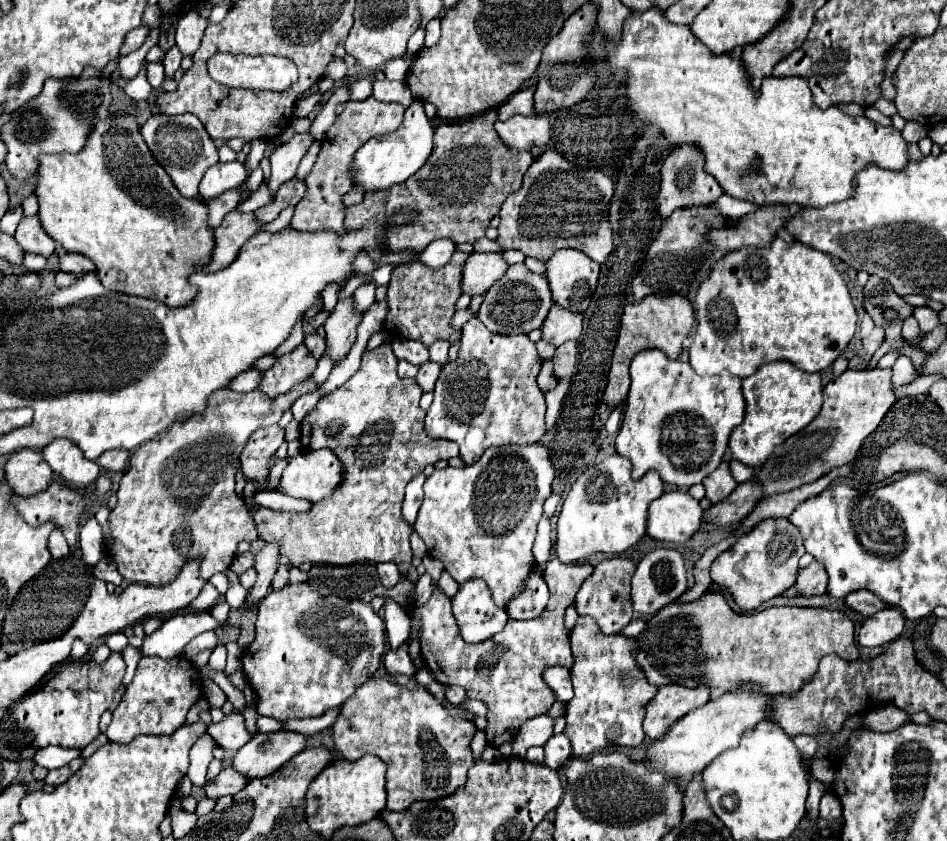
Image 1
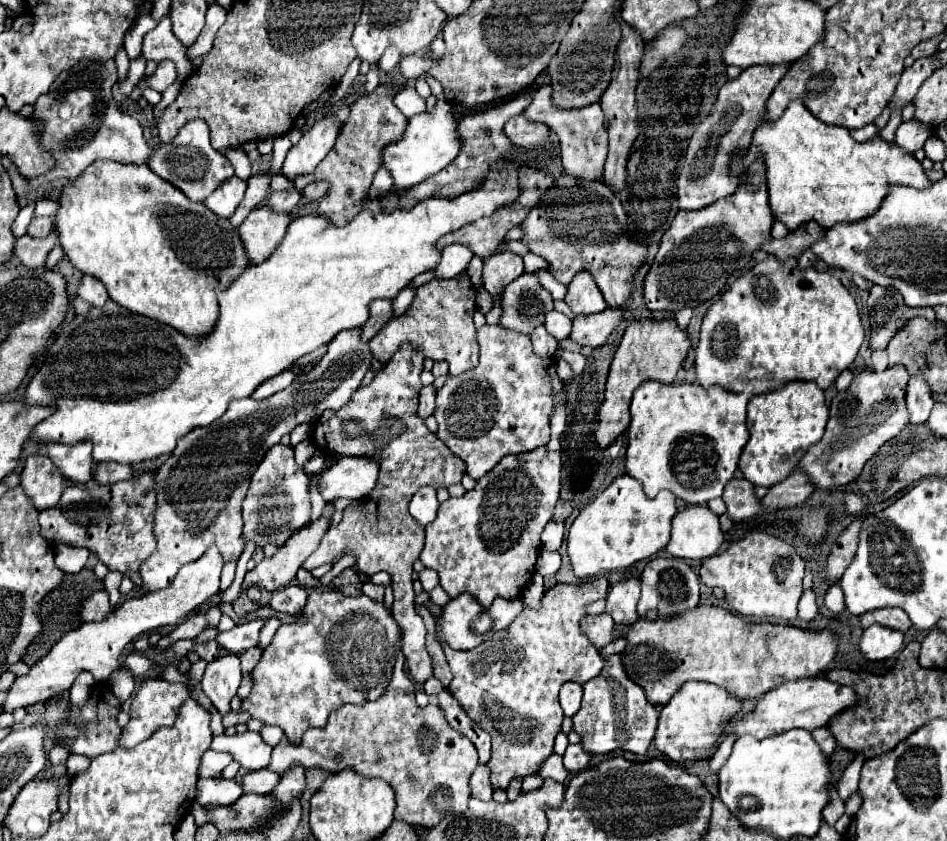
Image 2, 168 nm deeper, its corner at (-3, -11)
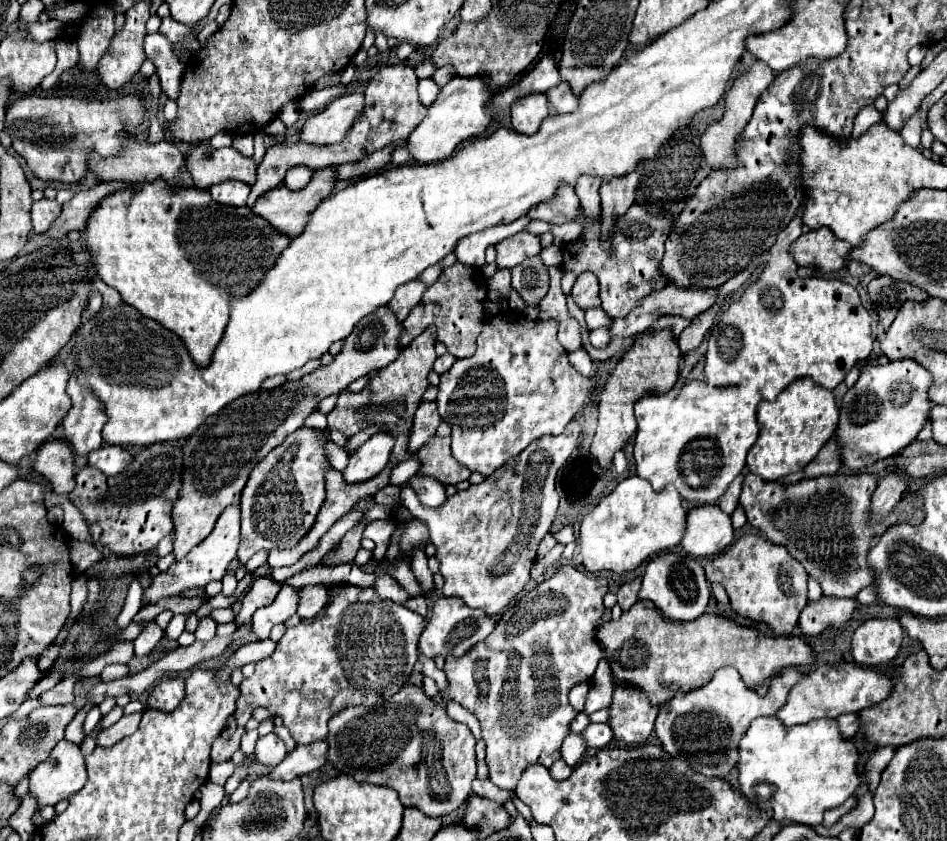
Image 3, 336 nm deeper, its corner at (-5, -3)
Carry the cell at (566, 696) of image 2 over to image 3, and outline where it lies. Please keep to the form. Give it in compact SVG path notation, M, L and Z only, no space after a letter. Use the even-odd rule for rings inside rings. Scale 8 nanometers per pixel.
M580 683L580 685L576 685L576 687L570 691L570 705L572 705L576 711L582 711L582 709L584 709L584 701L586 701L588 689L590 689L588 683Z

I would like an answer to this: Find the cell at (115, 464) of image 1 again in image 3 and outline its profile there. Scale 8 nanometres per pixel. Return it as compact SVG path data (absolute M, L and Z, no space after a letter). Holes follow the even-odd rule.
M102 445L98 451L92 451L88 455L88 465L100 469L106 475L122 473L130 461L132 461L132 455L126 449L110 447L110 445Z

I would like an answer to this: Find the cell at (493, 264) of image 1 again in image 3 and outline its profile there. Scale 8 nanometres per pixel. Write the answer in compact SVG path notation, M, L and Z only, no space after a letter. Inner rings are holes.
M520 231L508 239L502 239L496 245L496 265L512 269L522 263L526 257L534 257L540 253L540 235L532 235L528 231Z

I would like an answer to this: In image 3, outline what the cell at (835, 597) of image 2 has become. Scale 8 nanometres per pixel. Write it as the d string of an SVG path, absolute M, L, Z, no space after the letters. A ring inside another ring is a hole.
M870 585L856 596L857 601L859 601L862 605L872 605L876 604L878 602L877 596L876 596L876 587L874 585Z

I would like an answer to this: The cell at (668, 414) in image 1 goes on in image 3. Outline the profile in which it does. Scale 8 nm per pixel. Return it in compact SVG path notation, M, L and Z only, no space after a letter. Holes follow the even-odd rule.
M690 381L664 395L646 395L636 403L638 431L634 459L638 477L650 481L654 491L674 483L680 497L696 505L718 503L728 485L746 465L746 455L758 439L756 409L762 401L758 391L744 387L710 387Z

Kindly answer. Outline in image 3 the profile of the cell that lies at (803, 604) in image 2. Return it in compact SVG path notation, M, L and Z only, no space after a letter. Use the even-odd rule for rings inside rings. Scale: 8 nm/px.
M822 597L814 603L808 603L800 615L800 631L804 637L814 639L826 627L842 627L852 619L858 609L856 599L838 599L838 597Z

